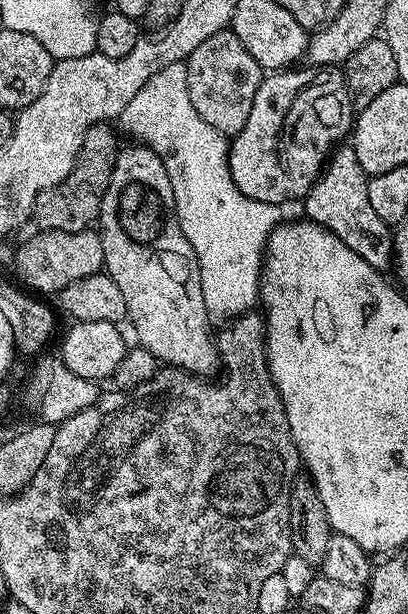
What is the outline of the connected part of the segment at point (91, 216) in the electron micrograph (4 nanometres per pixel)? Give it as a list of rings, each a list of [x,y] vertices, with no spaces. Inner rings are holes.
[[[97,122],[84,132],[84,144],[78,153],[72,172],[51,190],[40,192],[34,205],[33,221],[38,221],[39,231],[80,232],[91,229],[97,223],[100,204],[112,176],[119,147],[114,146],[114,130],[110,122]]]

